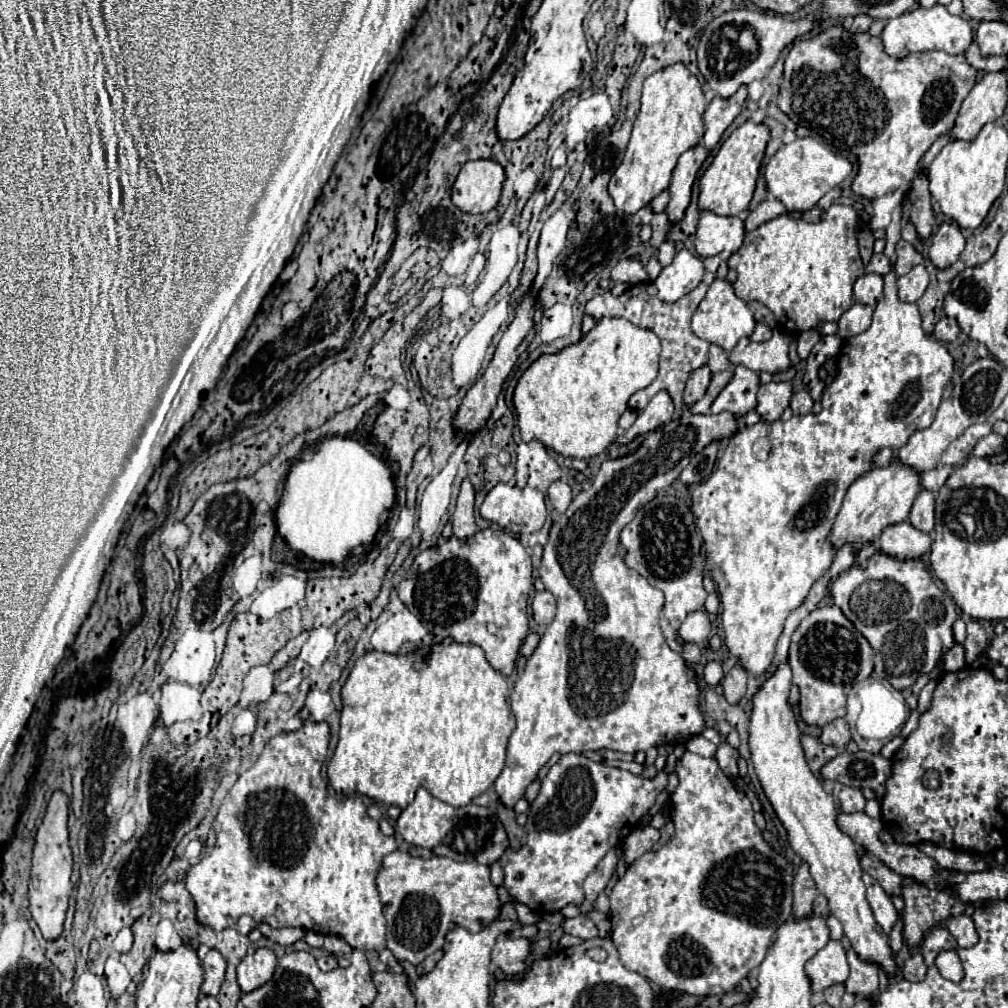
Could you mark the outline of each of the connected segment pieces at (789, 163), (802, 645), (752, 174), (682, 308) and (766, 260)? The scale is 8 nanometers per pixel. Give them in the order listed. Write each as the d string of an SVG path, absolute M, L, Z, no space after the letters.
M797 138L791 144L781 146L765 166L767 192L773 194L787 210L811 210L831 188L839 186L851 172L851 162L831 152L823 142L815 138Z
M821 606L813 610L791 636L789 664L793 668L793 684L801 690L801 718L813 726L825 726L831 720L845 716L847 692L857 682L871 676L873 648L865 636L855 630L839 606Z
M747 120L739 126L729 140L723 142L711 166L703 172L699 180L699 210L715 212L719 216L739 216L749 208L755 182L759 176L759 166L769 142L769 128L765 124L753 124Z
M641 282L641 284L635 284L635 286L627 288L621 296L613 296L611 292L607 292L607 294L591 298L587 302L585 314L591 314L595 320L601 320L603 316L621 316L621 318L633 322L639 328L647 328L647 330L655 332L661 340L663 350L661 350L661 358L659 358L659 374L647 388L643 388L643 390L639 390L631 396L629 408L643 410L659 390L667 390L671 394L673 404L675 404L677 410L683 408L681 396L683 396L683 388L685 388L689 374L707 364L709 342L697 338L691 330L691 316L693 316L695 308L699 306L699 302L703 300L707 288L709 286L705 282L701 282L693 292L685 294L681 300L677 300L673 304L667 304L667 302L657 298L657 288L651 282Z
M833 204L821 214L819 222L793 220L787 214L769 220L767 224L745 234L743 248L729 258L729 268L737 270L737 282L733 284L735 294L749 302L757 300L765 304L787 332L805 332L815 328L819 322L837 322L845 310L853 306L853 282L865 274L857 238L855 238L857 212L853 206Z

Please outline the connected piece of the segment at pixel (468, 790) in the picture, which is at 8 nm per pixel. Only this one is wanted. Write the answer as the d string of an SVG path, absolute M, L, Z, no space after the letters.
M433 644L427 654L423 652L411 652L411 654L387 654L387 652L367 652L361 656L353 670L349 672L347 682L341 688L341 698L343 698L343 710L341 710L341 732L339 732L339 744L335 748L335 754L329 762L327 774L329 774L329 784L335 788L337 794L363 794L373 798L375 802L381 802L385 806L399 806L401 810L411 804L417 788L429 790L435 798L461 808L467 806L473 798L479 794L487 792L499 772L503 770L506 760L506 749L509 734L515 730L515 716L511 714L511 706L507 702L509 688L505 678L493 670L485 658L485 652L477 644Z

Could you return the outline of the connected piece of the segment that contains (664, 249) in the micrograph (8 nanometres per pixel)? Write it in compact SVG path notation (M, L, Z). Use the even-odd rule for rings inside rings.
M667 240L667 242L663 242L661 244L661 248L659 248L659 254L657 254L657 260L661 262L661 266L667 266L667 264L671 264L671 260L673 260L673 256L675 256L676 251L673 248L673 242L671 240Z

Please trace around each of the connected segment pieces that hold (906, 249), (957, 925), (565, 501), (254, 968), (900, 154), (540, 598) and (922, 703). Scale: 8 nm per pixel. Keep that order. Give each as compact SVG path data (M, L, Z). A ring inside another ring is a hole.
M899 240L899 244L897 244L897 264L895 264L897 276L903 276L903 272L909 272L915 264L923 264L923 256L909 242Z
M959 914L959 916L951 916L947 920L947 928L949 932L953 934L953 938L957 940L957 944L961 948L971 948L979 942L979 936L975 932L975 926L973 926L973 920L965 914Z
M555 480L555 484L551 484L549 500L557 512L565 512L567 506L571 504L572 498L572 490L567 482Z
M259 948L237 966L237 982L243 992L253 992L271 980L277 958L269 948Z
M831 26L813 38L795 40L785 60L777 104L795 124L817 132L837 150L857 156L859 172L851 184L851 190L857 196L875 200L909 186L919 170L919 160L923 154L939 136L953 128L961 102L975 86L975 76L975 68L967 64L963 54L951 56L947 52L931 50L895 60L883 52L883 42L879 36L853 34L843 26Z
M537 592L533 598L533 618L537 624L551 624L555 618L555 598L551 592Z
M929 680L927 682L927 686L919 692L919 712L925 712L927 708L929 708L929 704L931 704L931 698L933 698L933 690L935 690L935 686L937 686L937 682L935 680Z

